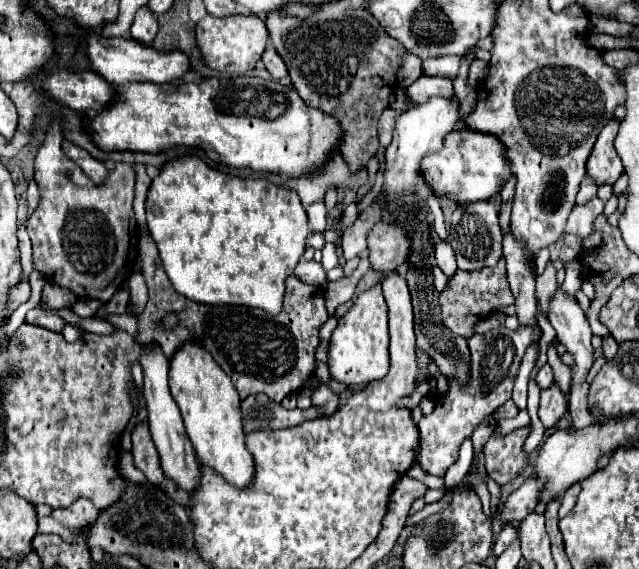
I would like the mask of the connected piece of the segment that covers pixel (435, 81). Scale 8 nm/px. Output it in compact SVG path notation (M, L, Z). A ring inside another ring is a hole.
M420 75L412 85L408 85L406 93L408 93L408 97L414 103L424 103L424 101L428 101L434 95L438 95L438 97L452 97L454 89L452 89L452 81L448 81L444 77Z

